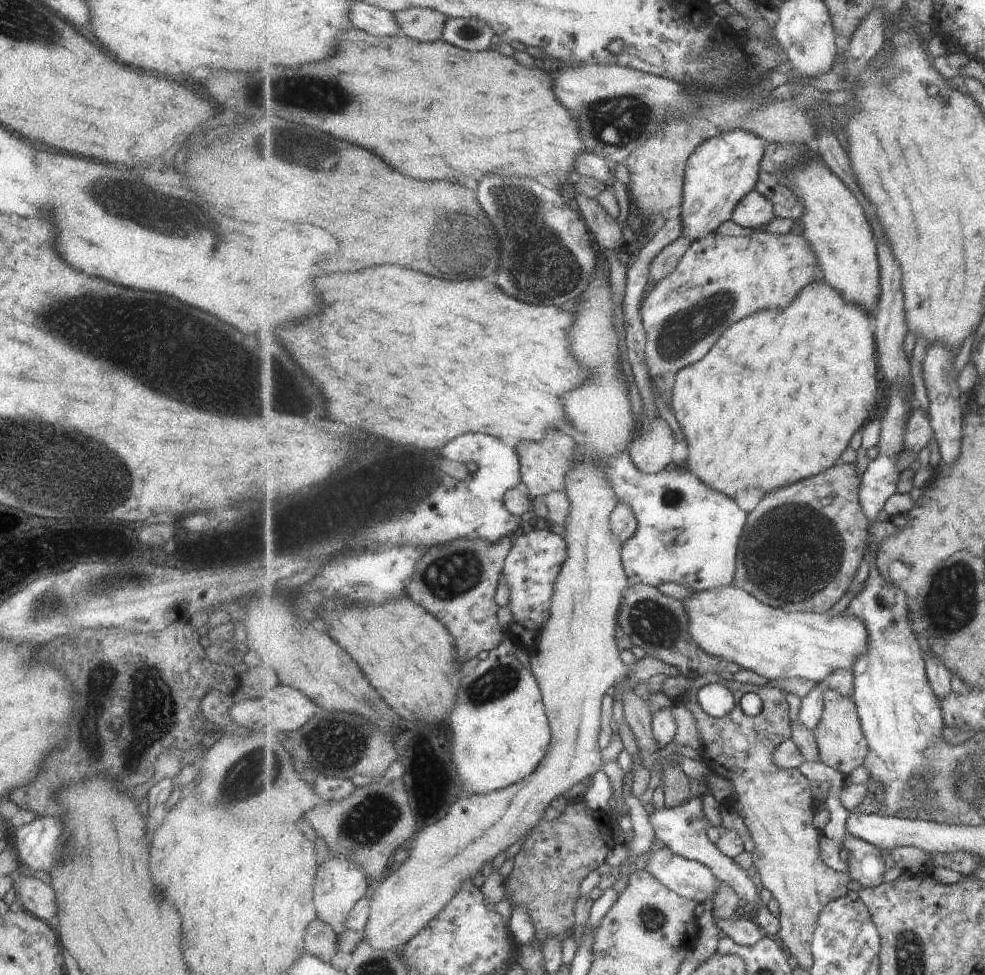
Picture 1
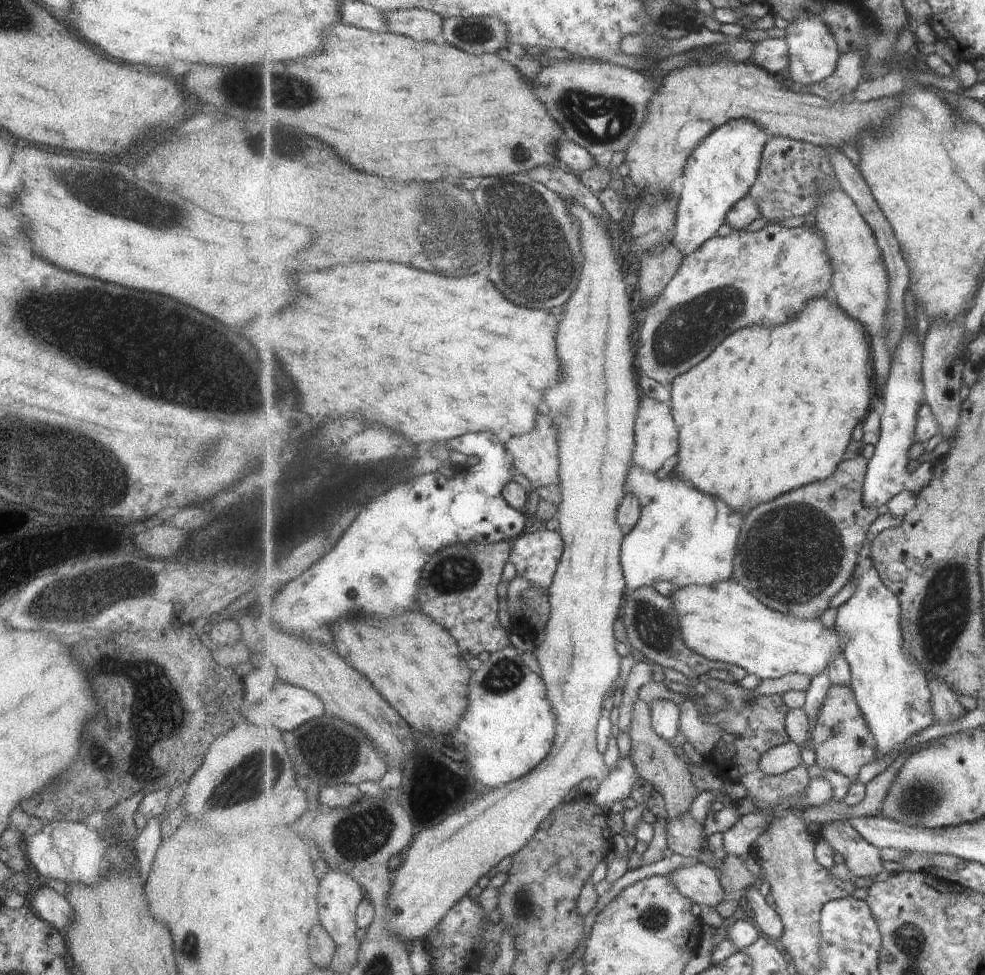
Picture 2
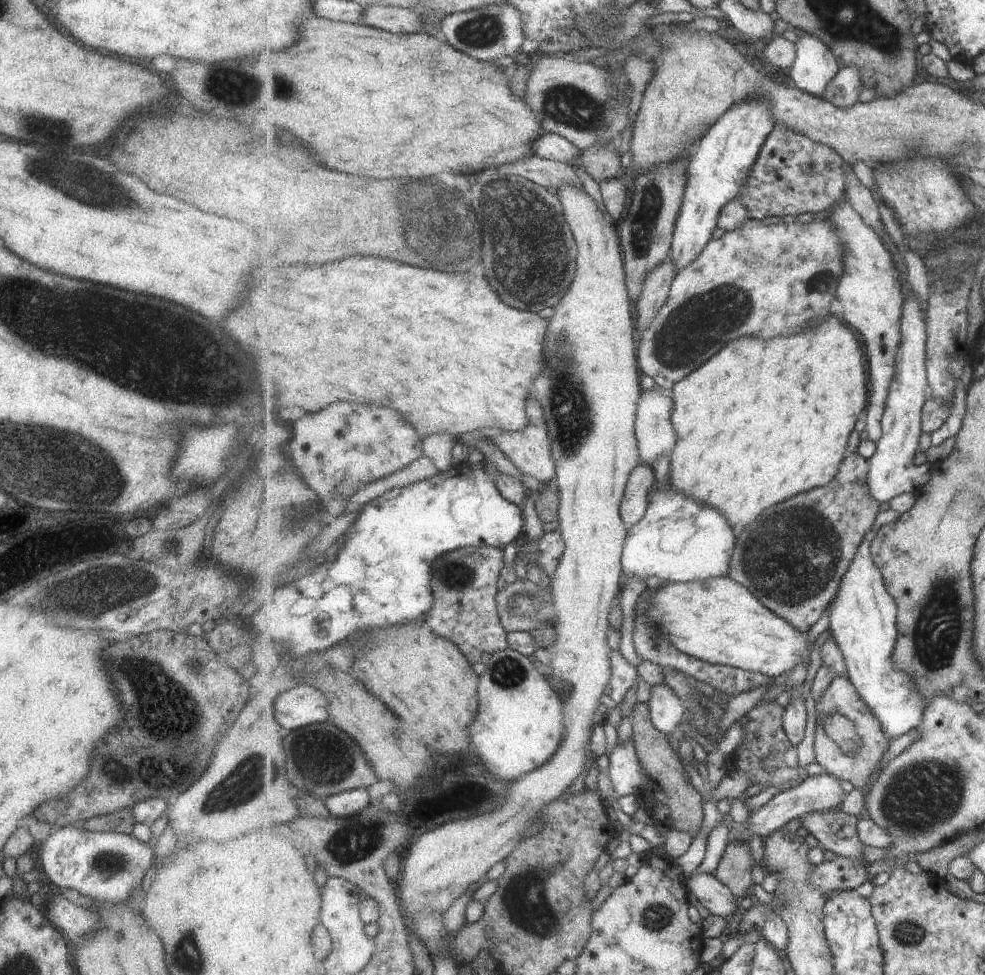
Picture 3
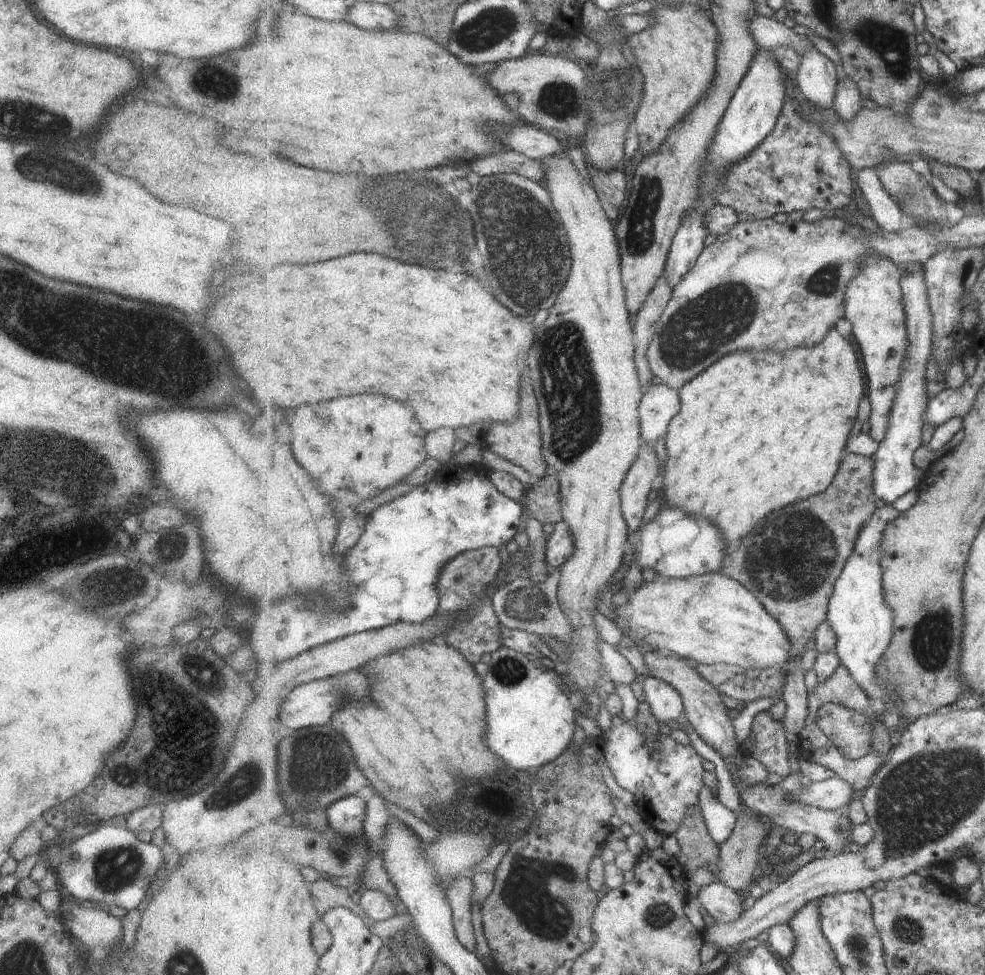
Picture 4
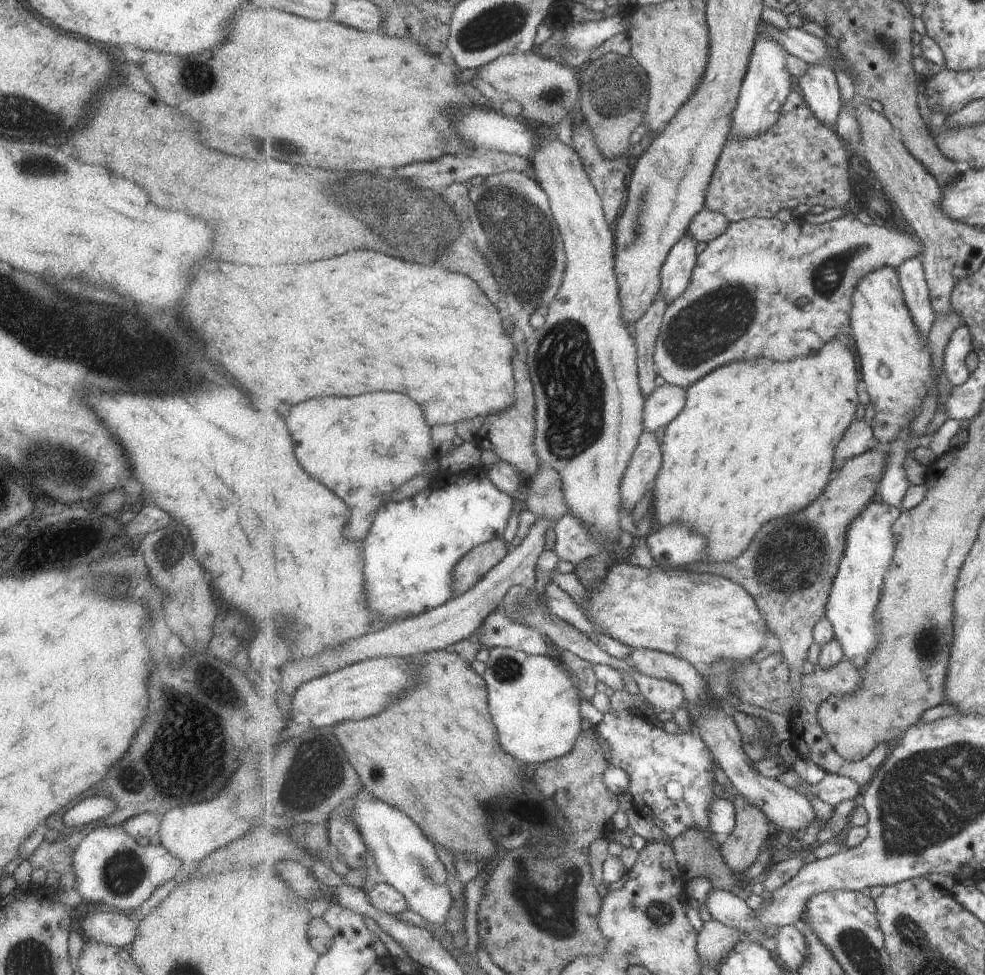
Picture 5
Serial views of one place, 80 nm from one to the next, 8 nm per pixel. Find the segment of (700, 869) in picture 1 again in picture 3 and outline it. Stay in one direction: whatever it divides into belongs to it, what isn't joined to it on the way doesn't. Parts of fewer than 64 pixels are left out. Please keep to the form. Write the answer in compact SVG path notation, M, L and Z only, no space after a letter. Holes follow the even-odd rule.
M693 874L690 892L694 894L695 901L698 901L711 915L721 916L726 921L741 911L733 891L716 876Z

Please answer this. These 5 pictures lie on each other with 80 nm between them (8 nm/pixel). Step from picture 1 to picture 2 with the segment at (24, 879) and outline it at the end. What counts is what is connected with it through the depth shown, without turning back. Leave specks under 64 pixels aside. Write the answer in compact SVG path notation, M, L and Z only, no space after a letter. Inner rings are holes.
M42 887L27 896L27 904L31 910L51 926L64 931L72 924L73 911L63 895L48 887Z

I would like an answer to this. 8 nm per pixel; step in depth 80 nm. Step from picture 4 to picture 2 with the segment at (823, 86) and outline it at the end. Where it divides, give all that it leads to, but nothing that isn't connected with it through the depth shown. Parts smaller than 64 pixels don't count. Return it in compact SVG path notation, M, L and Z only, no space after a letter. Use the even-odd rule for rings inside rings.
M819 15L798 17L785 30L785 39L790 46L790 78L794 83L808 87L827 80L838 67L842 55L835 37Z

